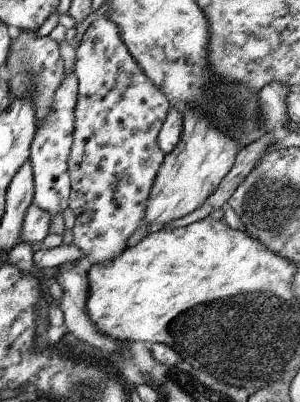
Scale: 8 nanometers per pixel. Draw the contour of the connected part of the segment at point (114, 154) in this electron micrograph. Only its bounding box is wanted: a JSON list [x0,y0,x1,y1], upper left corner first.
[68,16,169,265]

